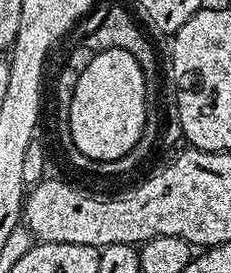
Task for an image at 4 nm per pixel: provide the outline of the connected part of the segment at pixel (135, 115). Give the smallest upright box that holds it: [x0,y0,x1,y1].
[67,49,145,162]

